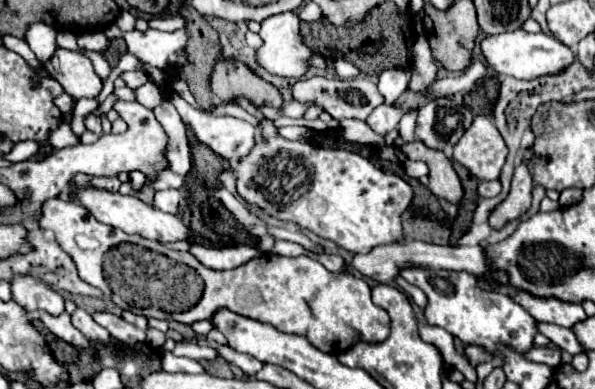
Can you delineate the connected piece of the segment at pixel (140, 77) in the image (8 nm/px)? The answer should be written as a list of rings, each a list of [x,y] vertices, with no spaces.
[[[140,70],[140,72],[122,72],[122,80],[126,82],[126,86],[138,88],[138,86],[142,86],[148,78],[146,78],[146,74]]]

